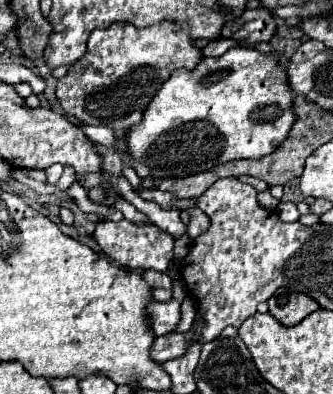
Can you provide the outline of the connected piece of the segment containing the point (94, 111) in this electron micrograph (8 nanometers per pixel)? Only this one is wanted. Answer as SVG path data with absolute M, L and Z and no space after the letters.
M164 20L146 28L136 28L130 22L114 22L90 34L86 54L58 80L56 98L64 112L78 118L82 124L128 130L142 122L150 100L174 70L192 70L202 58L202 48L194 44L188 30L178 22Z

